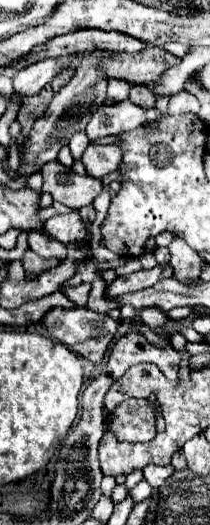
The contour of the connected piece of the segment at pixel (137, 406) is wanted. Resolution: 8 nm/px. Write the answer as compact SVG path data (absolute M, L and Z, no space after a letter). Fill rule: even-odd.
M146 399L124 401L110 413L108 429L118 441L150 441L156 433L154 409Z

